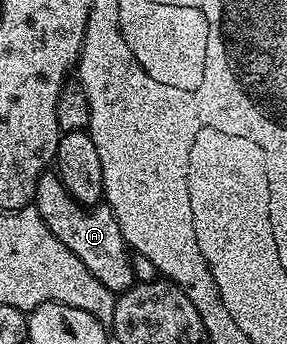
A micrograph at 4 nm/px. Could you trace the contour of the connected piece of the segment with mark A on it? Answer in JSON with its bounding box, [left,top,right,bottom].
[32,173,133,293]

